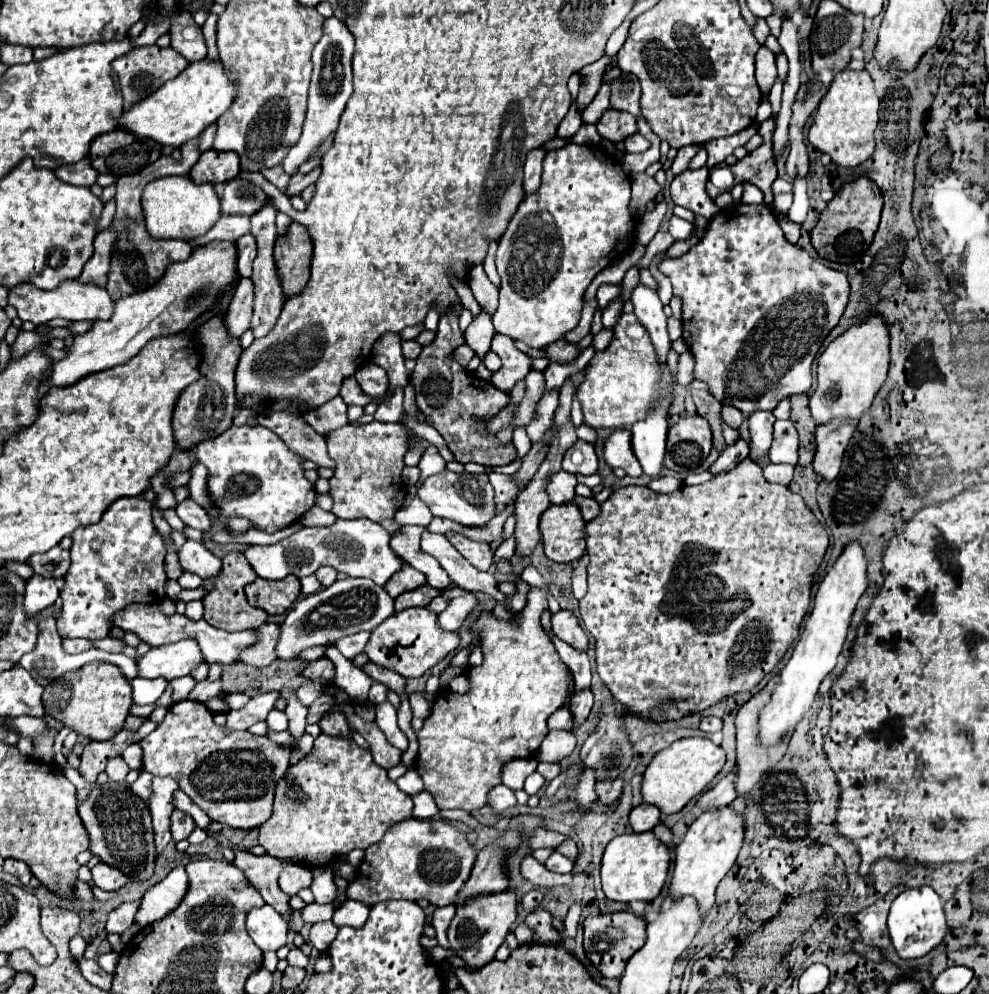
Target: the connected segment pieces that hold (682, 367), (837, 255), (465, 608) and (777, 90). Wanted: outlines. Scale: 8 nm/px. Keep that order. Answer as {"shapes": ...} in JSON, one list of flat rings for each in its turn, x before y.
{"shapes":[[[685,352,685,354,679,356,679,384,681,386,689,386,695,380,693,366,695,366,695,362,693,362,693,358,691,358,689,352]],[[857,178,853,182,843,184,835,194,835,198,827,204,819,224,811,232,811,242,817,254,825,260,841,264,853,264,861,260,873,242,873,234,881,218,881,208,883,208,883,194,873,180]],[[473,594,453,598,449,602,449,606,439,614,439,624,445,630,459,630,463,626,463,622,467,620,467,616,475,610,475,606,477,606,477,598]],[[778,77,769,94,769,102,771,104,772,116,774,118,777,117,781,107,782,92,783,92,783,84,780,78]]]}

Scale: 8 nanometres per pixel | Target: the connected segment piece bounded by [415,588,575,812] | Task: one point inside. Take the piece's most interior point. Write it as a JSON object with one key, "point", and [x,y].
{"point":[468,738]}

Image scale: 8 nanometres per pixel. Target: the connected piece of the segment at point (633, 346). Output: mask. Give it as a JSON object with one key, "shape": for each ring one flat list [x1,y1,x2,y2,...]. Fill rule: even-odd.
{"shape":[[621,314,613,342,605,352,595,354,587,366,585,382,577,392,585,424,591,428,629,428,647,416,649,406,657,396,667,392,673,392,671,372,663,364,659,366,647,330,643,330,635,314]]}

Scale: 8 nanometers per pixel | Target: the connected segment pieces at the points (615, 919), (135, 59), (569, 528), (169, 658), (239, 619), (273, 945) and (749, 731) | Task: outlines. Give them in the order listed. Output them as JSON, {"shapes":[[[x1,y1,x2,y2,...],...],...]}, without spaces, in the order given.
{"shapes":[[[613,912,613,914,599,914,599,916,587,916,583,922,583,944,589,960,605,978,619,978,623,974,623,966,627,964,627,958,643,946,647,940,647,922,643,916,637,916,633,912]],[[143,46,143,48,133,48,131,52,119,56,113,60,113,70,119,76,119,86,123,92,123,100,125,100,125,108,129,110,129,106,133,106,139,98,149,96,151,92,155,92,157,88,161,88,167,80,173,80,181,74,183,68,187,68,189,62,177,54,173,48,159,48,159,46]],[[577,504,549,506,543,512,539,530,547,558,555,562,575,562,585,552,585,520]],[[185,638,173,644,165,644,159,648,151,648,137,664,141,678,179,678,191,674,205,658,195,644,195,638]],[[233,550,233,552,227,552,223,556,223,568,221,568,221,574,217,578,213,578,213,588,205,594,203,598,203,606,205,606,205,620,211,624,211,626,217,626,221,630,227,630,227,632,235,632,235,630,253,630,253,628,259,628,261,624,267,622,267,612,259,610,259,608,253,608,249,606,247,598,245,598,245,592,243,588,247,584,251,584,253,580,257,578,255,570,251,568,251,564,247,562,247,558]],[[265,904,263,908,255,908,249,912,247,932,251,940,263,952,267,952,267,950,279,950,281,946,287,944,289,926,275,910,271,910,271,906]],[[775,674,757,696,753,696,747,704,743,704,739,714,737,714,737,720,735,720,735,726,737,726,737,768,739,768,739,772,737,772,737,794,751,792,751,788,759,782,759,778,769,768,773,768,783,758,783,754,787,750,787,742,779,742,779,746,773,746,773,748,759,746,759,710,763,710,763,704,769,702,777,682,779,682,779,674]]]}

